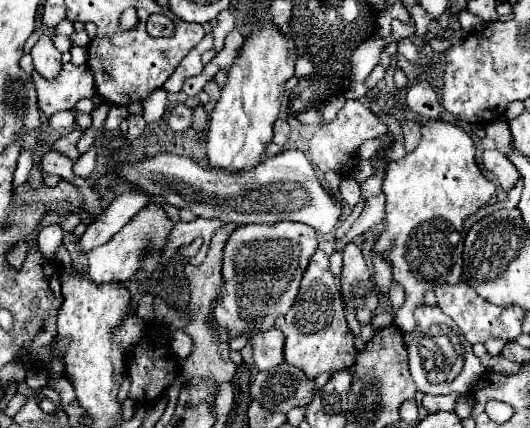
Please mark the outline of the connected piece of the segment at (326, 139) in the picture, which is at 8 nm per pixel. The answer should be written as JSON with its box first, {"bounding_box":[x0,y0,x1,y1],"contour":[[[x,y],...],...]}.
{"bounding_box":[309,100,387,176],"contour":[[[347,100],[345,106],[339,110],[333,122],[321,126],[309,140],[309,156],[311,162],[321,172],[337,172],[343,176],[351,176],[359,160],[359,148],[369,138],[377,138],[387,132],[387,126],[373,116],[369,104],[365,100]]]}

